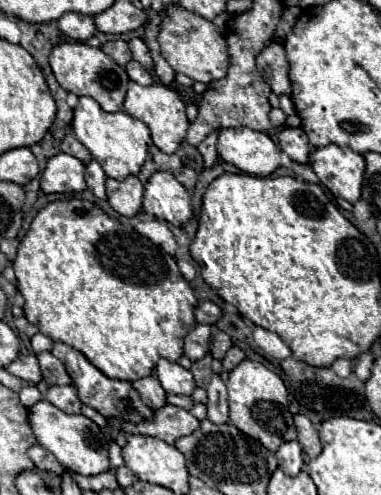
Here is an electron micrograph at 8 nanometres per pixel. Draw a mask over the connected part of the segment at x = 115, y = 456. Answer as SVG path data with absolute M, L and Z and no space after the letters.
M114 440L109 442L108 453L110 460L110 471L113 472L118 467L124 465L122 449Z

